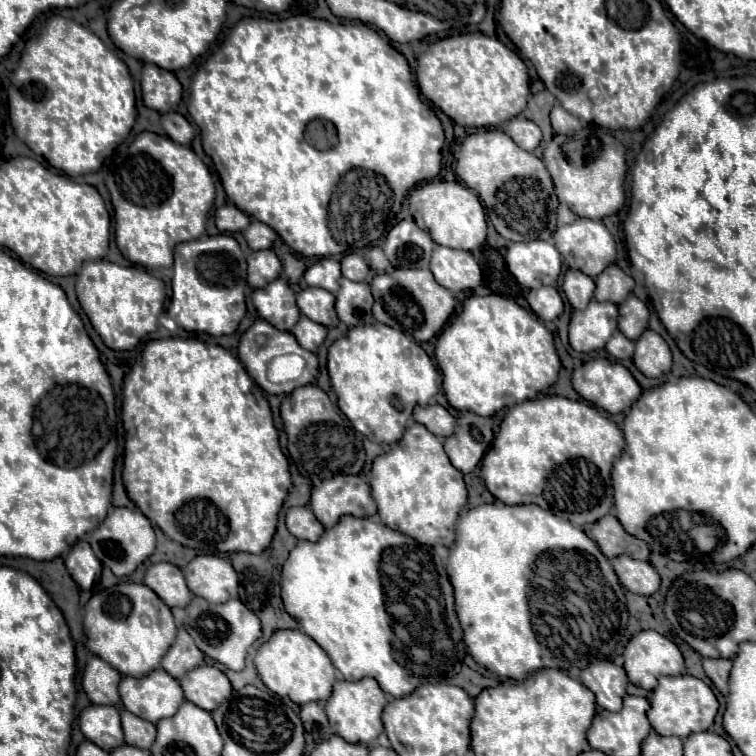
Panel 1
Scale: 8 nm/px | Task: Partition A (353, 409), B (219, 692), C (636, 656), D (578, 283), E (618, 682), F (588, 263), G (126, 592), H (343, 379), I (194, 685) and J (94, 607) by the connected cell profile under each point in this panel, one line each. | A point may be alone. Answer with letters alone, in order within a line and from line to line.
A H
B I
C
D
E
F
G J

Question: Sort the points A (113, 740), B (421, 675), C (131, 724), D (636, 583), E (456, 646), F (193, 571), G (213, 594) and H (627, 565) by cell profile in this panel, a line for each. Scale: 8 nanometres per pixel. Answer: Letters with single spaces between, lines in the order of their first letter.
A
B E
C
D H
F G

